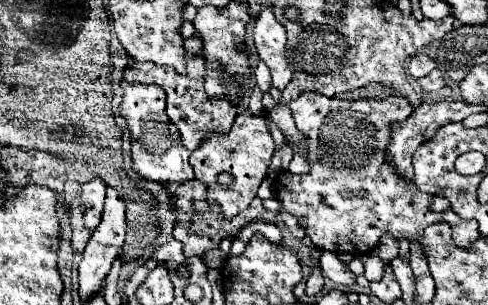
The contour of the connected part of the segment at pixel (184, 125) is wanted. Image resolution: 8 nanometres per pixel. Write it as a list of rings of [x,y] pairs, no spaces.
[[[186,53],[186,75],[178,75],[172,67],[166,65],[154,65],[150,61],[144,63],[134,63],[134,67],[128,67],[124,71],[124,79],[128,83],[156,83],[166,91],[166,113],[170,121],[180,129],[182,133],[182,143],[186,149],[196,149],[198,143],[212,131],[218,133],[228,133],[236,115],[238,107],[228,101],[228,99],[208,99],[204,91],[204,75],[206,73],[205,59],[201,56],[190,55]]]

